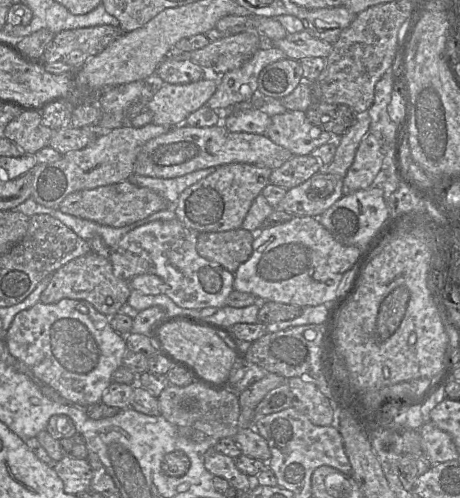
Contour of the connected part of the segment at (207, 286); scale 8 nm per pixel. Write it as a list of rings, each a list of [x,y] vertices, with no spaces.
[[[177,219],[149,222],[129,231],[114,247],[110,247],[110,262],[115,274],[126,281],[142,274],[153,274],[160,277],[166,284],[164,294],[179,307],[187,309],[216,307],[219,309],[226,306],[226,300],[233,290],[234,273],[197,253],[196,244],[199,233],[197,230],[186,227]]]

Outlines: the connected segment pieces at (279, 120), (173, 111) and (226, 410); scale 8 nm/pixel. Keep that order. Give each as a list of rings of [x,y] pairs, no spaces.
[[[286,110],[271,117],[266,135],[294,156],[310,155],[323,144],[334,141],[333,135],[313,126],[303,111]]]
[[[207,74],[206,78],[188,84],[157,83],[154,94],[147,104],[147,109],[153,113],[152,123],[171,128],[183,124],[191,113],[207,104],[217,89],[220,76]]]
[[[198,382],[185,386],[169,384],[159,395],[161,415],[176,427],[190,427],[203,432],[214,442],[222,438],[234,438],[240,430],[240,403],[238,393],[213,390]]]

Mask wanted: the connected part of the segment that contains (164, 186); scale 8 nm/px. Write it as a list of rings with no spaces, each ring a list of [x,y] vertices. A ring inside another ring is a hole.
[[[217,167],[201,169],[175,178],[154,178],[133,174],[128,180],[139,187],[151,189],[164,197],[170,205],[174,205],[180,194],[187,187],[212,174],[216,171],[216,168]]]

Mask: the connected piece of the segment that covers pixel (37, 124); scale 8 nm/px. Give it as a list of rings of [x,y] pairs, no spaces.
[[[21,111],[3,129],[3,136],[15,142],[24,154],[34,155],[48,143],[54,130],[42,122],[41,111]]]

